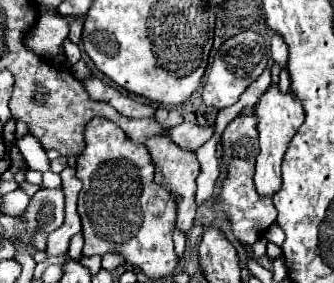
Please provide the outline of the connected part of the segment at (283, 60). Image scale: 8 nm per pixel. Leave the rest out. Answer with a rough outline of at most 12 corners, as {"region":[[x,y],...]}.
{"region":[[279,34],[271,40],[277,64],[287,64],[287,44]]}

